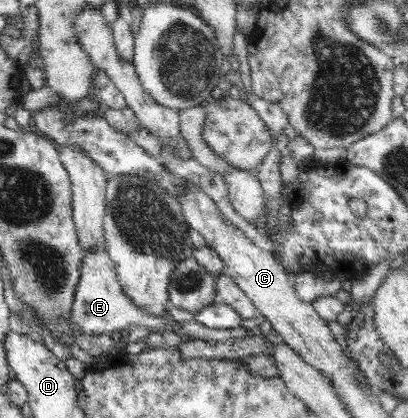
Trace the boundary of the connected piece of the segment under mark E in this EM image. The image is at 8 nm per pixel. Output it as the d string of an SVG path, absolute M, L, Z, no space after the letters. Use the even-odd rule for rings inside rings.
M105 243L99 244L96 248L91 248L84 259L82 260L81 275L79 283L75 291L75 302L73 303L72 314L71 314L71 324L73 327L67 331L67 333L76 332L89 332L90 334L112 334L115 331L120 331L126 333L129 325L137 324L143 327L151 328L151 332L165 333L165 332L175 332L180 337L185 336L188 339L197 340L227 340L234 342L237 338L244 338L245 336L250 336L251 334L261 334L259 329L247 330L243 326L239 326L233 329L211 329L210 327L205 327L201 325L198 321L190 320L185 322L171 323L165 316L157 317L156 315L147 314L143 312L140 308L137 308L133 302L124 294L123 288L120 286L120 281L116 272L115 262L111 259L111 256L107 253L107 248L105 248Z

